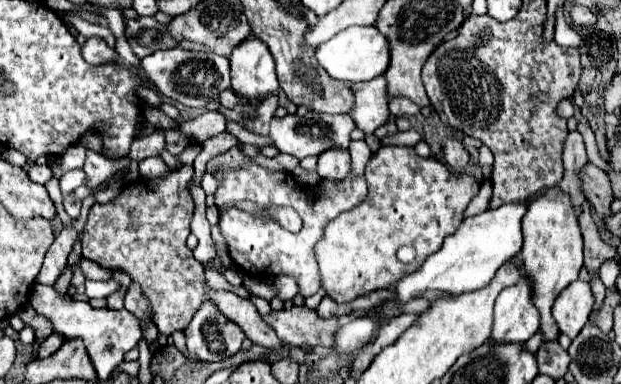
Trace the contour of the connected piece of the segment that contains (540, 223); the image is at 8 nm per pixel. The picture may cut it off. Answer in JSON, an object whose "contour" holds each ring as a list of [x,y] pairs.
{"contour":[[[551,187],[545,189],[543,195],[537,195],[531,199],[527,215],[523,217],[523,267],[525,275],[529,277],[533,285],[533,305],[539,309],[541,325],[539,333],[543,335],[543,341],[557,341],[559,327],[551,315],[551,307],[557,299],[557,295],[577,279],[579,269],[583,267],[583,239],[579,231],[577,217],[573,213],[569,197],[559,189]]]}

